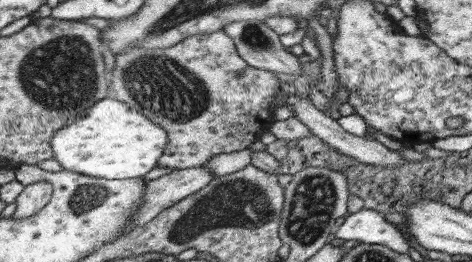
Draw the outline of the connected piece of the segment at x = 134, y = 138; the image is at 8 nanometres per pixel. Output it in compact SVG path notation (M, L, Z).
M106 98L94 104L76 122L54 134L54 159L66 171L84 173L100 179L126 180L144 177L158 165L170 143L168 131L150 117L134 110L117 98Z

